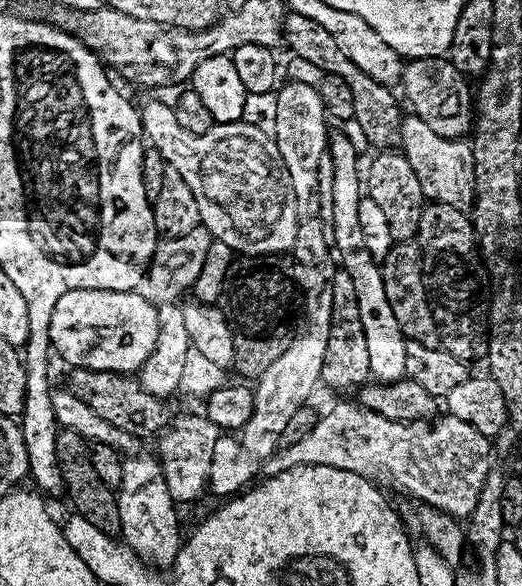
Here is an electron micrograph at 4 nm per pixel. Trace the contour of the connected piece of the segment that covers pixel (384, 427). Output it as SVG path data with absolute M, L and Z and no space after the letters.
M350 401L335 404L326 415L324 412L318 418L315 429L311 429L311 434L303 437L298 444L274 451L263 471L266 476L272 477L292 467L331 465L335 469L347 469L351 473L362 475L370 481L381 481L386 475L399 490L407 491L415 498L422 499L430 508L443 511L461 521L473 512L483 493L483 485L495 467L493 455L495 456L495 447L490 436L479 433L475 425L467 425L467 421L459 421L459 417L454 415L445 413L432 421L400 423L383 417L356 401Z

